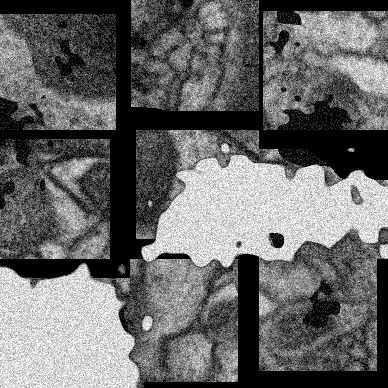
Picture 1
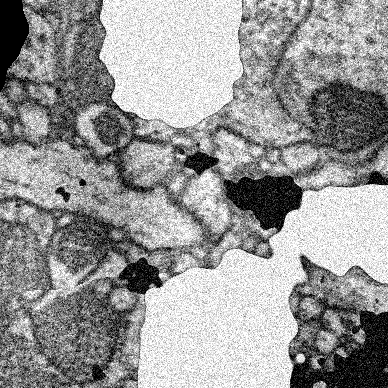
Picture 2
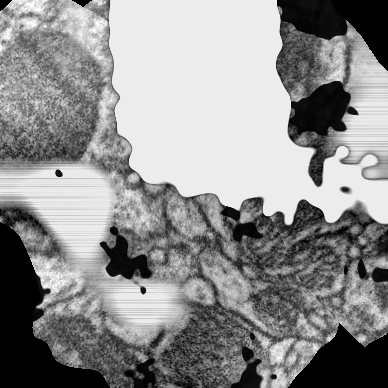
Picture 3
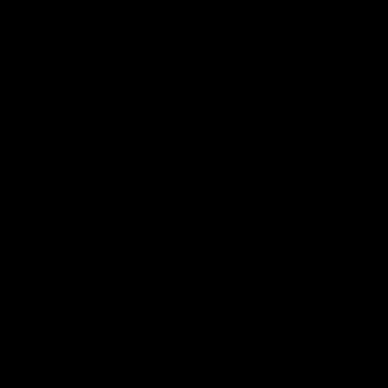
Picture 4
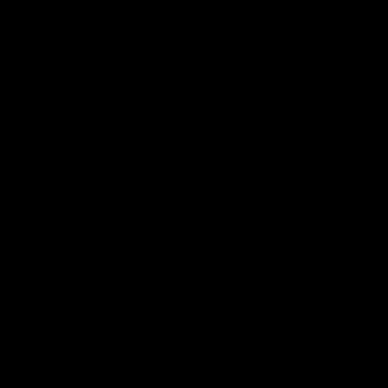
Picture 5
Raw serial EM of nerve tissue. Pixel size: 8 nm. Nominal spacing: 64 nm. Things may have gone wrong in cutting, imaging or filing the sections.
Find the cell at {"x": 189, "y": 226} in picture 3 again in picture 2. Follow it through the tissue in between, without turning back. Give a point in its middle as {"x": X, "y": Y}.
{"x": 203, "y": 197}

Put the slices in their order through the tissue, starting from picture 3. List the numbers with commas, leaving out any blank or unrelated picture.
3, 1, 2

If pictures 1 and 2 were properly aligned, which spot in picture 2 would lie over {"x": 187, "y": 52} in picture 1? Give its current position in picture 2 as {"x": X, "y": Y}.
{"x": 319, "y": 335}

